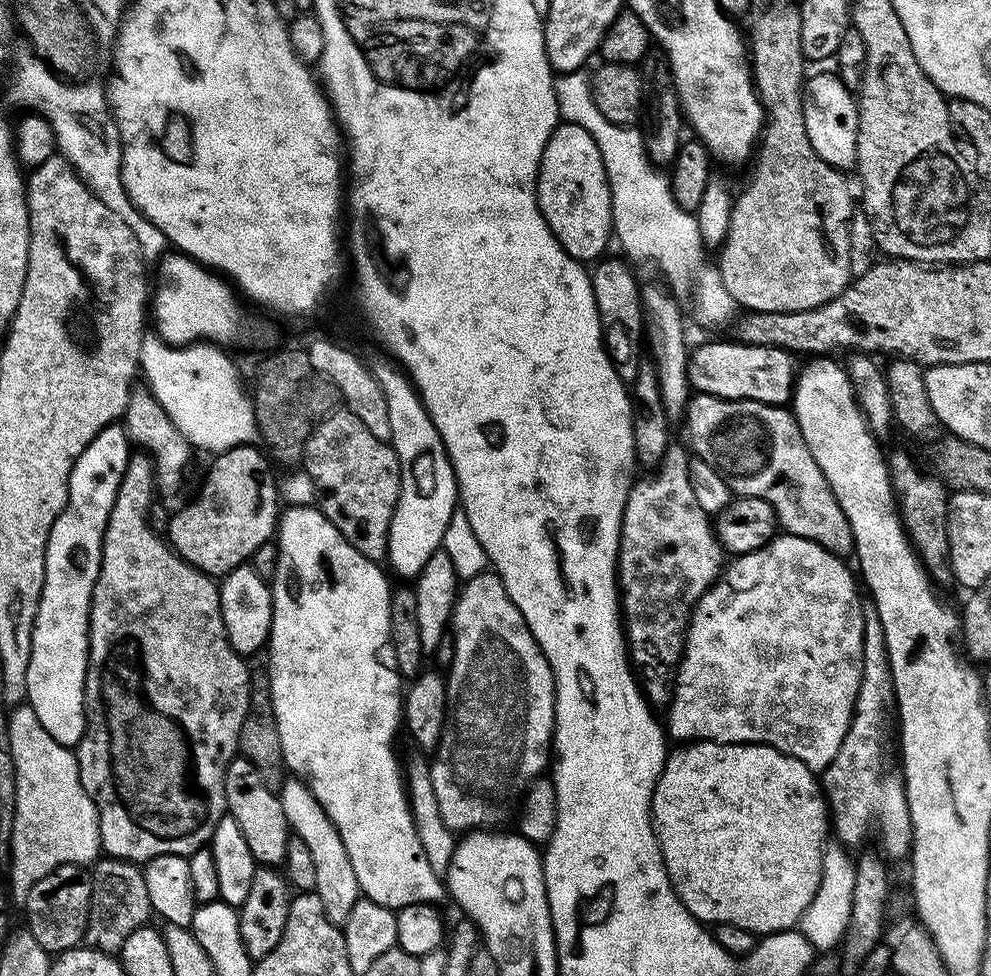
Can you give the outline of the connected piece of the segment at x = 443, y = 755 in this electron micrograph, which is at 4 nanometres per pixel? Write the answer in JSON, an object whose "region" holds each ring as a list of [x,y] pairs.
{"region":[[[486,570],[459,585],[456,605],[452,608],[450,631],[454,638],[454,656],[450,665],[452,673],[447,673],[446,676],[448,681],[448,711],[444,718],[444,729],[440,735],[440,743],[434,749],[436,760],[434,756],[431,761],[432,782],[443,822],[452,833],[467,834],[473,830],[484,830],[489,826],[499,825],[496,823],[507,814],[508,807],[512,803],[513,807],[528,791],[533,780],[549,767],[550,753],[552,752],[552,731],[556,725],[554,722],[556,691],[554,690],[554,674],[534,638],[534,634],[530,634],[530,626],[526,626],[526,618],[522,618],[518,606],[514,606],[514,602],[510,598],[510,594],[506,594],[506,586],[502,586],[502,582],[495,571]]]}

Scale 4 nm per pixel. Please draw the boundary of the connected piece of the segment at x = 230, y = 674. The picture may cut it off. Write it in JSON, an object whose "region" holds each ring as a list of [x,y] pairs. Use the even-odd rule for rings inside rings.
{"region":[[[143,450],[129,455],[128,465],[120,479],[118,494],[106,522],[102,558],[98,578],[92,591],[92,609],[88,615],[88,669],[84,679],[84,733],[74,751],[78,761],[78,774],[86,794],[96,804],[100,815],[100,847],[105,857],[114,860],[147,862],[162,854],[178,854],[189,857],[205,847],[214,834],[214,826],[226,815],[224,807],[224,775],[226,766],[237,755],[240,746],[242,722],[248,713],[248,682],[250,668],[245,657],[239,656],[230,646],[226,626],[222,622],[220,589],[217,581],[192,564],[187,564],[172,549],[163,535],[148,525],[148,511],[152,508],[152,492],[157,491],[156,468],[152,458]]]}

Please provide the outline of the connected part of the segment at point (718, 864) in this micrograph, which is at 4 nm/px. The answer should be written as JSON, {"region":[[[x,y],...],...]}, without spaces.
{"region":[[[701,740],[673,747],[669,751],[662,774],[656,779],[656,789],[652,791],[652,833],[660,847],[666,874],[693,918],[708,926],[733,924],[757,934],[787,932],[799,925],[806,906],[810,906],[810,902],[814,902],[814,894],[818,894],[818,882],[822,878],[822,854],[830,836],[830,813],[817,773],[798,762],[798,758],[782,754],[765,744],[715,744]]]}

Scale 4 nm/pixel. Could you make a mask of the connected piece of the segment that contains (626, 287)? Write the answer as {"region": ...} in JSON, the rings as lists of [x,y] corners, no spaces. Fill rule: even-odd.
{"region":[[[600,258],[591,269],[594,302],[598,306],[600,329],[604,335],[604,348],[616,366],[616,372],[621,380],[631,382],[636,378],[636,372],[642,363],[642,331],[644,323],[643,309],[640,307],[641,283],[636,282],[632,273],[633,265],[627,259],[608,260]]]}

